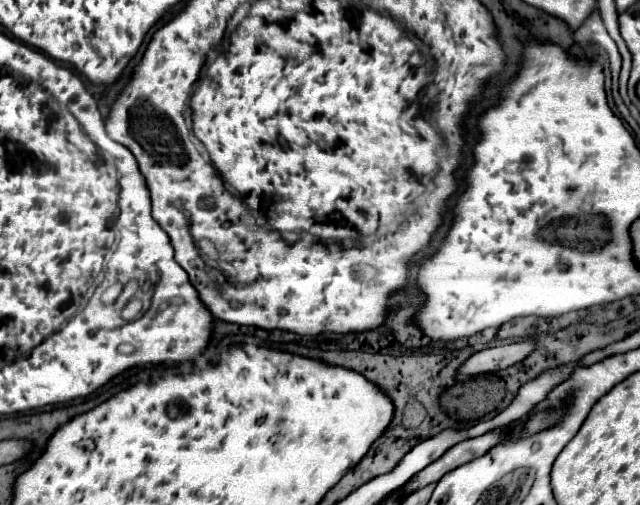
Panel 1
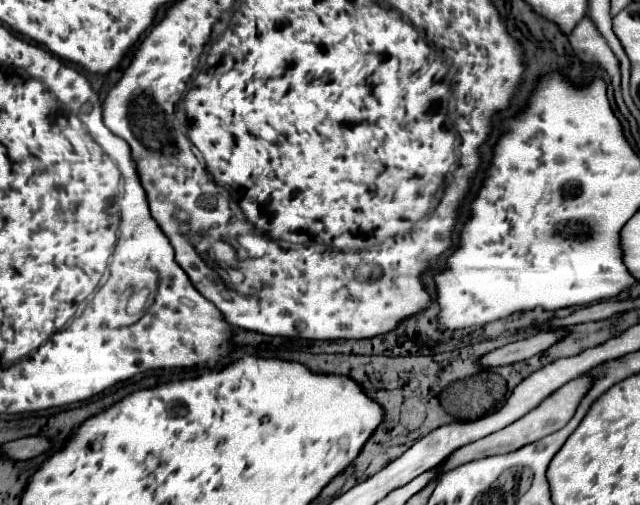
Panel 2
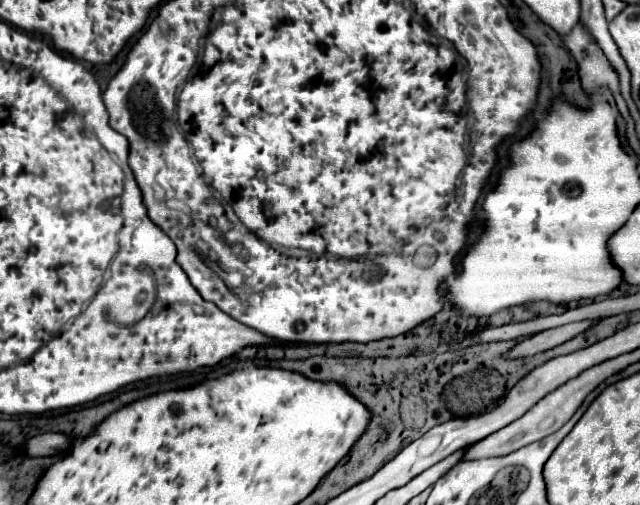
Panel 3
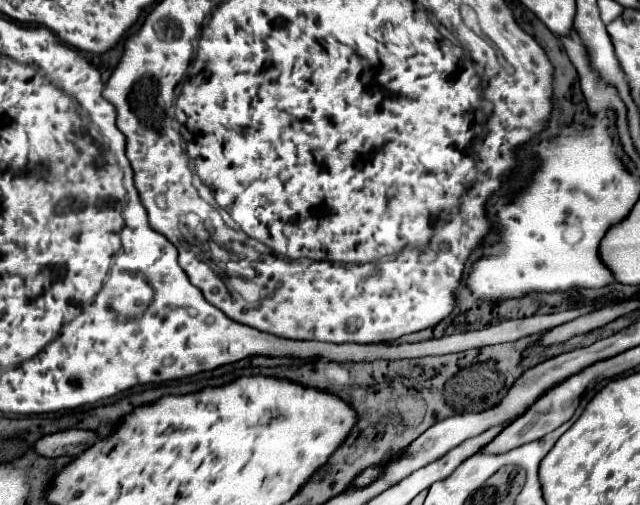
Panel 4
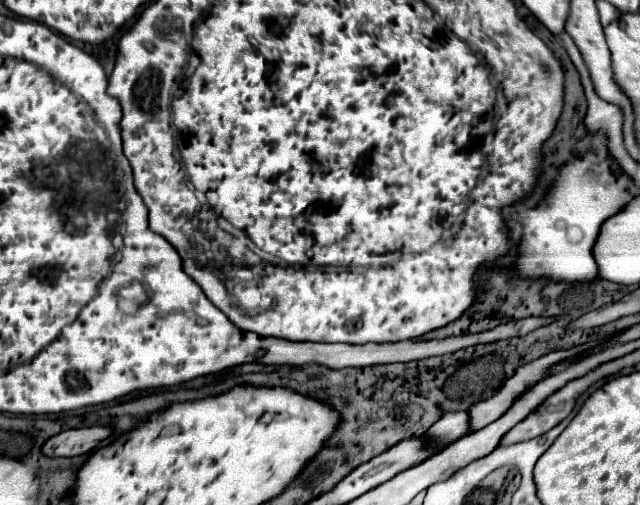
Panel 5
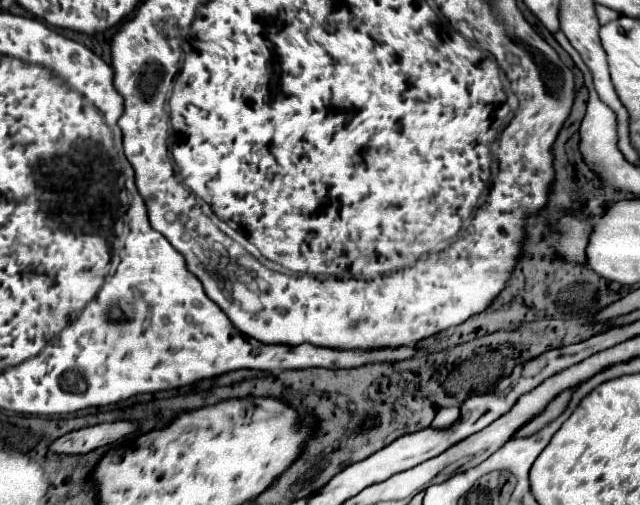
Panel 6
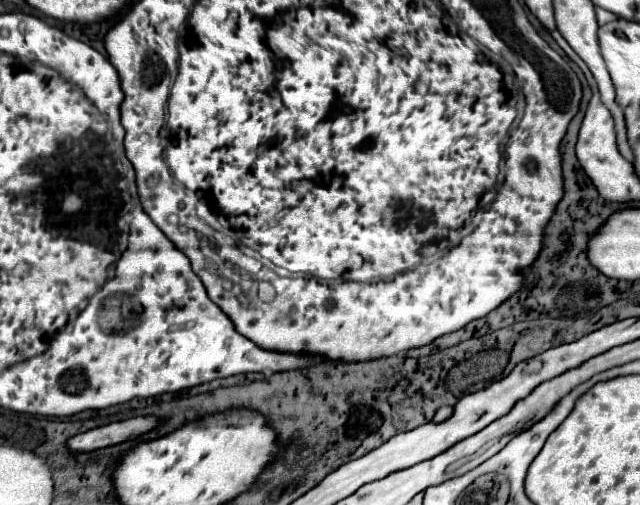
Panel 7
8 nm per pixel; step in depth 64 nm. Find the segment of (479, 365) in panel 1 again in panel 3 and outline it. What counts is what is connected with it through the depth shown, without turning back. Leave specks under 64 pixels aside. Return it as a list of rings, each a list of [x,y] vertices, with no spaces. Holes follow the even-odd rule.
[[[574,322],[574,324],[566,324],[566,326],[558,326],[558,328],[552,328],[552,330],[544,330],[540,334],[534,334],[534,336],[528,336],[526,340],[518,342],[510,352],[504,354],[504,358],[508,360],[514,360],[514,358],[526,358],[526,356],[534,356],[538,352],[544,352],[544,350],[550,350],[570,338],[574,338],[576,334],[584,332],[588,326],[592,326],[594,322]]]

